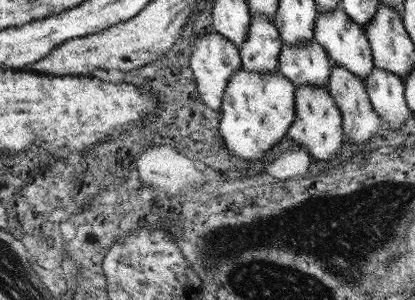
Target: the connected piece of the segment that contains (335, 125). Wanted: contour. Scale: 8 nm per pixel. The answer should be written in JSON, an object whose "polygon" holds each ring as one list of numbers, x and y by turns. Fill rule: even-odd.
{"polygon":[[311,83,295,87,295,121,291,123,291,129,287,131,287,137,295,143,305,147,305,151,317,159,317,161,329,161,341,147,341,127,343,127,343,119,341,119,341,111,335,105,333,97,329,95,329,91,325,87,315,87]]}

